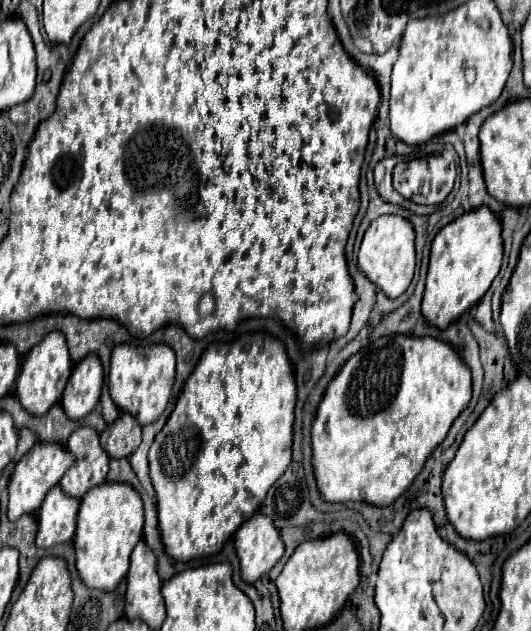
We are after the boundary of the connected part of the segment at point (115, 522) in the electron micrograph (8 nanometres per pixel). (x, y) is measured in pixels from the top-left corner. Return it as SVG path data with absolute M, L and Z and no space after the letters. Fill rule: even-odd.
M104 482L86 492L78 512L78 528L74 536L76 568L88 588L114 590L126 576L134 544L142 538L144 506L138 492L124 482Z

